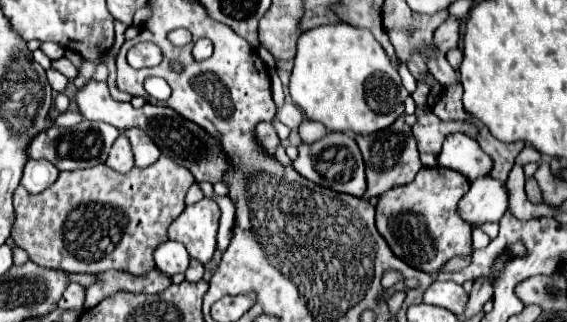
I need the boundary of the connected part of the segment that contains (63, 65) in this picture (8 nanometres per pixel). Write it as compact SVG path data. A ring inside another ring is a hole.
M62 57L62 59L56 59L56 61L52 61L52 69L56 69L56 71L60 71L60 73L64 73L70 81L78 75L78 71L76 71L76 67L66 59L66 57Z

